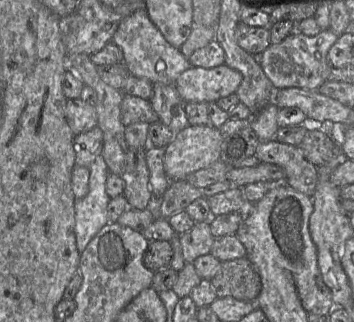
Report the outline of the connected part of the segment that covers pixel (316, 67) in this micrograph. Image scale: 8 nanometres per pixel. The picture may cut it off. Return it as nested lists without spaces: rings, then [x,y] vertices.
[[[330,28],[321,30],[315,36],[294,32],[279,44],[271,44],[257,58],[275,89],[301,88],[317,90],[329,79],[332,66],[328,62],[328,52],[338,37]]]

